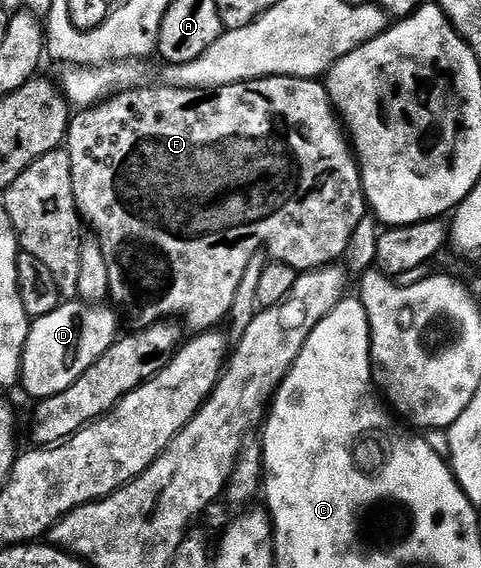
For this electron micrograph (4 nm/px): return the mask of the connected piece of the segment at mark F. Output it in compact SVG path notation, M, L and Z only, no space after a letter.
M268 76L252 83L228 84L218 88L177 88L164 82L128 88L91 108L80 109L69 121L69 135L65 137L63 148L71 158L71 182L82 221L88 227L89 224L93 227L92 235L105 249L109 296L114 305L122 304L129 308L125 316L133 323L134 329L146 328L160 320L181 318L181 315L185 315L183 324L188 331L190 328L190 333L216 329L220 325L217 323L220 320L222 323L228 317L235 292L257 250L266 248L274 261L287 263L296 268L298 273L323 268L327 264L338 263L344 257L351 242L351 234L355 234L355 226L359 226L367 214L361 166L343 131L333 101L329 99L329 89L320 79Z

